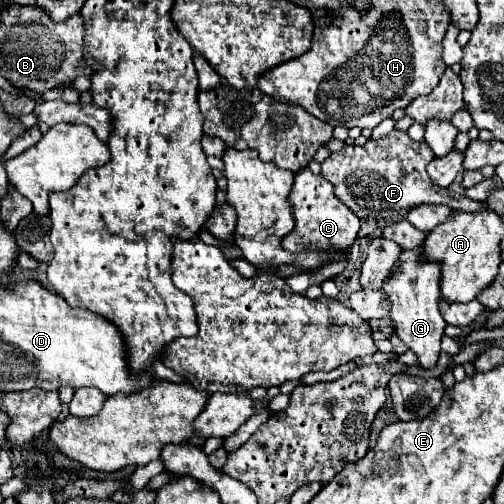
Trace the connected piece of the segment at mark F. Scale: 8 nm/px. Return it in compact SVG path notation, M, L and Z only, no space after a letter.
M393 130L379 140L367 140L363 146L345 146L331 154L323 164L323 176L335 186L335 196L361 220L383 218L401 220L413 206L445 204L457 212L479 212L489 208L487 202L469 200L463 194L451 194L431 184L425 166L435 158L425 142L413 142L407 132Z

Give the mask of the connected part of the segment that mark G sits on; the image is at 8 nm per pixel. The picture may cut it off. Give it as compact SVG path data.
M421 248L417 250L403 250L401 252L401 268L397 274L393 274L383 290L385 296L389 298L389 316L393 320L391 328L393 334L409 348L415 352L419 366L421 368L435 368L439 352L441 352L441 336L447 326L447 322L441 318L439 310L439 266L433 262L417 262L421 256Z

